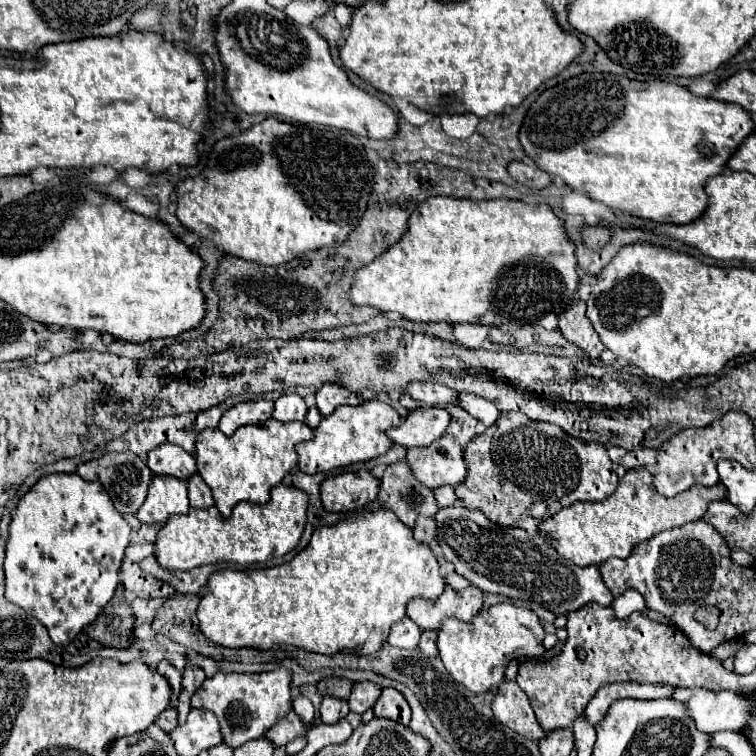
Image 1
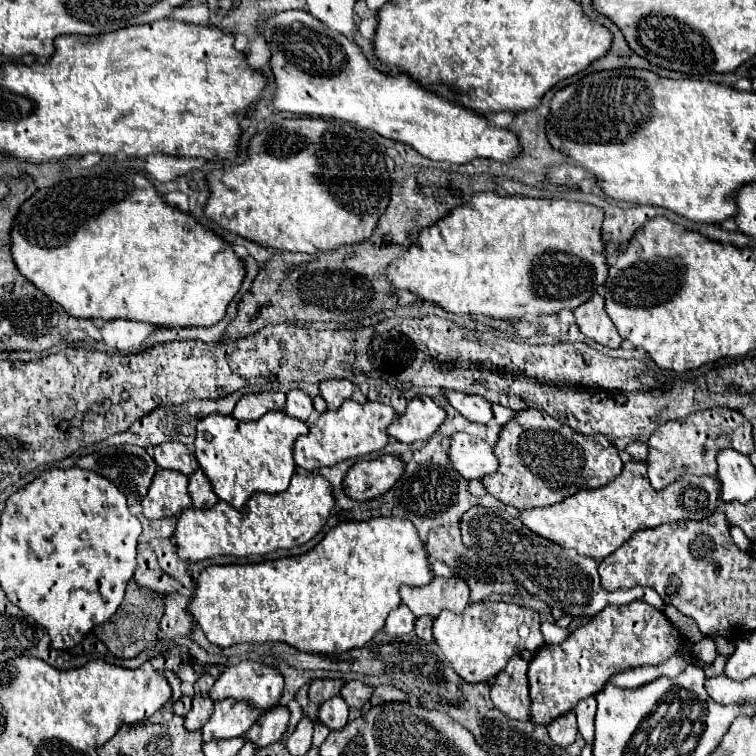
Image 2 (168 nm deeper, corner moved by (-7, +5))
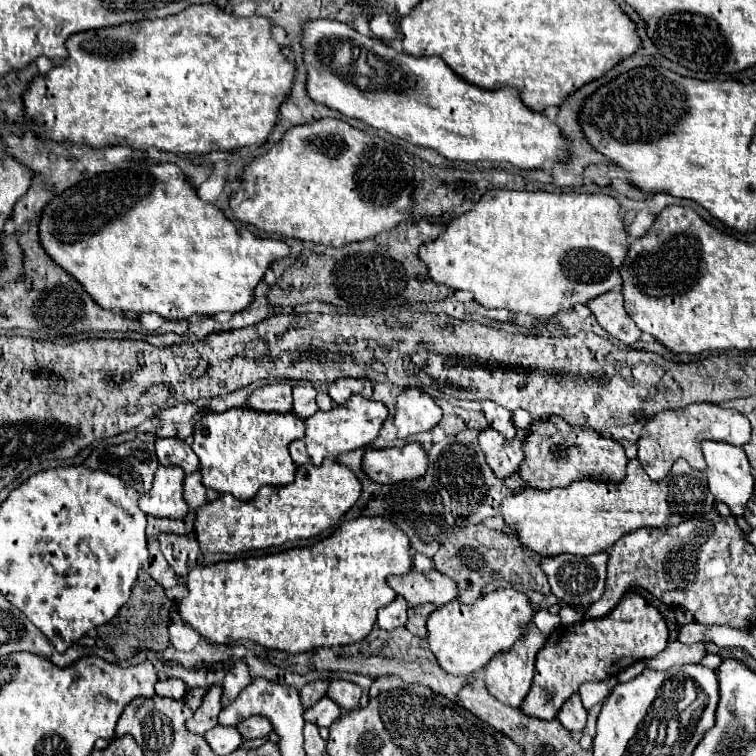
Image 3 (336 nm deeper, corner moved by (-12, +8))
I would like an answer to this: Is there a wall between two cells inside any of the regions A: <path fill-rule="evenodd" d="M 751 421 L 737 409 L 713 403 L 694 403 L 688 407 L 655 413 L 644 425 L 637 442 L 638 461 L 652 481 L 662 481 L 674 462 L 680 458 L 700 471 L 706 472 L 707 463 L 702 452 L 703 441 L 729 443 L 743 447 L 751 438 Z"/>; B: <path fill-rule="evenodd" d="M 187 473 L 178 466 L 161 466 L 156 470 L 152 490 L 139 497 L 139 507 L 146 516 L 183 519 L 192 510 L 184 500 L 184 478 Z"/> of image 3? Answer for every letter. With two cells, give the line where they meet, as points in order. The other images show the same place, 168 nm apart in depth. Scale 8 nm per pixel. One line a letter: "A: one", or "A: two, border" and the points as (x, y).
A: one
B: one

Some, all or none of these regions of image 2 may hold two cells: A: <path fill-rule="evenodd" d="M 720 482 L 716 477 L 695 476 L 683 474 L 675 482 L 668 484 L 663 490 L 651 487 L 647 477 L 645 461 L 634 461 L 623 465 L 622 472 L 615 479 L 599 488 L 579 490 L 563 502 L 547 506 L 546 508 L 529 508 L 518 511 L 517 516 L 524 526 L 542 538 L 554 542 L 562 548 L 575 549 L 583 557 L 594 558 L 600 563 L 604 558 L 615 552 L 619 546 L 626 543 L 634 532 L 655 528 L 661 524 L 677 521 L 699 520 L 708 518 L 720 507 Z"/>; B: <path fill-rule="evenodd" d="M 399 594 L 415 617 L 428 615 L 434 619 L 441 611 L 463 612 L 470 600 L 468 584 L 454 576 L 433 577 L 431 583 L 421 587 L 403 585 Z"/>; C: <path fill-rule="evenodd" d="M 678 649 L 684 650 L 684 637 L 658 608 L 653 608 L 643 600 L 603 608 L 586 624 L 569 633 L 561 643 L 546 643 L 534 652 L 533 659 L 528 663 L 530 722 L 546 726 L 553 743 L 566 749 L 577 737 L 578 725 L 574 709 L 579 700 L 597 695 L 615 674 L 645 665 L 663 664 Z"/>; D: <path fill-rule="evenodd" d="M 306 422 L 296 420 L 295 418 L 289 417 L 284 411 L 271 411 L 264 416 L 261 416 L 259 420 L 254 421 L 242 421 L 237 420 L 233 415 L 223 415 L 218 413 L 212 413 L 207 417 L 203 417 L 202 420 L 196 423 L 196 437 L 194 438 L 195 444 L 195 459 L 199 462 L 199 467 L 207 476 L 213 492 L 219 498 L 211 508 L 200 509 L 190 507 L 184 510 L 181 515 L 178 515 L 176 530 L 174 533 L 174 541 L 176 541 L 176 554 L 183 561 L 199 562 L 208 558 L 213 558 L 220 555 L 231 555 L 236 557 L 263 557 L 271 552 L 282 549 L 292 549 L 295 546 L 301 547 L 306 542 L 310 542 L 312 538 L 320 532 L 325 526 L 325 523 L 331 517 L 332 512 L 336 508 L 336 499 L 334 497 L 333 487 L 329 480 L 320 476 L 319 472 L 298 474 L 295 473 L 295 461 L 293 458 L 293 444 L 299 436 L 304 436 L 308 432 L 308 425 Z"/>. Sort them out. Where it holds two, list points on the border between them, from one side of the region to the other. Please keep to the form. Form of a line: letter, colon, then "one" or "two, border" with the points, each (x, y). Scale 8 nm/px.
A: one
B: one
C: two, border (573, 710), (562, 713), (546, 727)
D: two, border (294, 472), (283, 491), (255, 491), (238, 509), (224, 500), (219, 500)

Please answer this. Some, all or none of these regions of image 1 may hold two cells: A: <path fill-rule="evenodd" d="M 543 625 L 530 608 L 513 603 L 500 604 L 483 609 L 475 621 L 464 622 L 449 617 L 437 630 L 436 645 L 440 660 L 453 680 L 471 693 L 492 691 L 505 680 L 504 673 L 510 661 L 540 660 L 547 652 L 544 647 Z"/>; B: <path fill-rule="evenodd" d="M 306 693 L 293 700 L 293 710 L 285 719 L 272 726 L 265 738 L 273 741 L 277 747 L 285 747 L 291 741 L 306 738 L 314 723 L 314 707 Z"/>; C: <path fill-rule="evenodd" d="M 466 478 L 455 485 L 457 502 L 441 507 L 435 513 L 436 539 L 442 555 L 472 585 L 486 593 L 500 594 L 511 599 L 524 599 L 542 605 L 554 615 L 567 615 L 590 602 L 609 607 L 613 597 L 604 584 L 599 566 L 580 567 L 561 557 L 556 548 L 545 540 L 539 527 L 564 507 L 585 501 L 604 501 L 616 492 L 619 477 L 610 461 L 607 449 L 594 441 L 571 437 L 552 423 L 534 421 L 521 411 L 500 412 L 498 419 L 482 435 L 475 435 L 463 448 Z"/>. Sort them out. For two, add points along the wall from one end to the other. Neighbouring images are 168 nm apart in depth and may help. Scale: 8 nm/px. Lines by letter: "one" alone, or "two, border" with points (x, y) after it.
A: one
B: two, border (293, 709), (295, 714), (305, 723), (312, 723)
C: two, border (458, 501), (467, 508), (478, 510), (496, 524), (517, 526), (529, 534), (541, 535)

